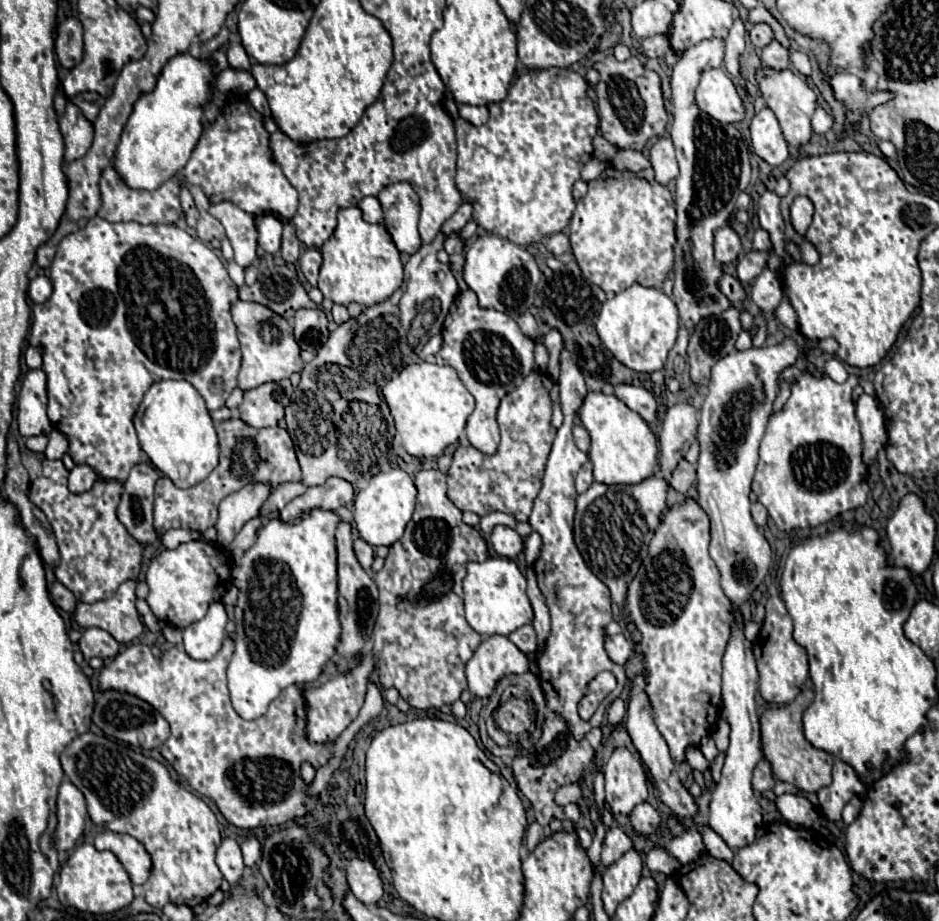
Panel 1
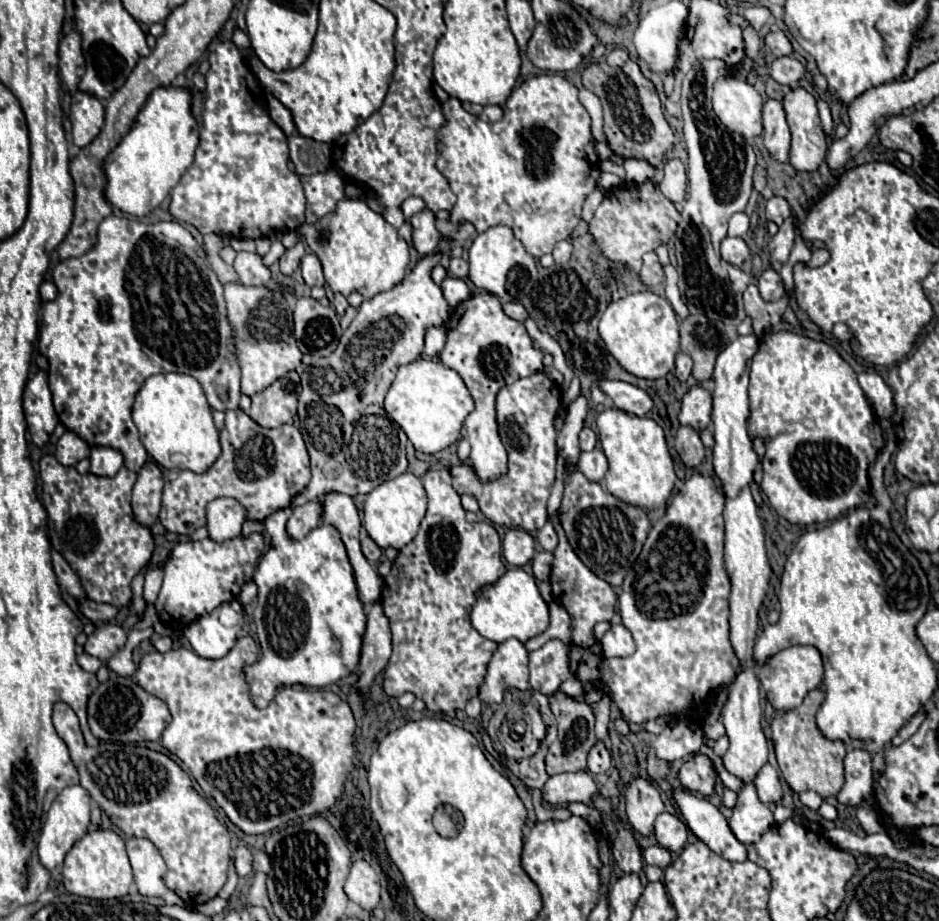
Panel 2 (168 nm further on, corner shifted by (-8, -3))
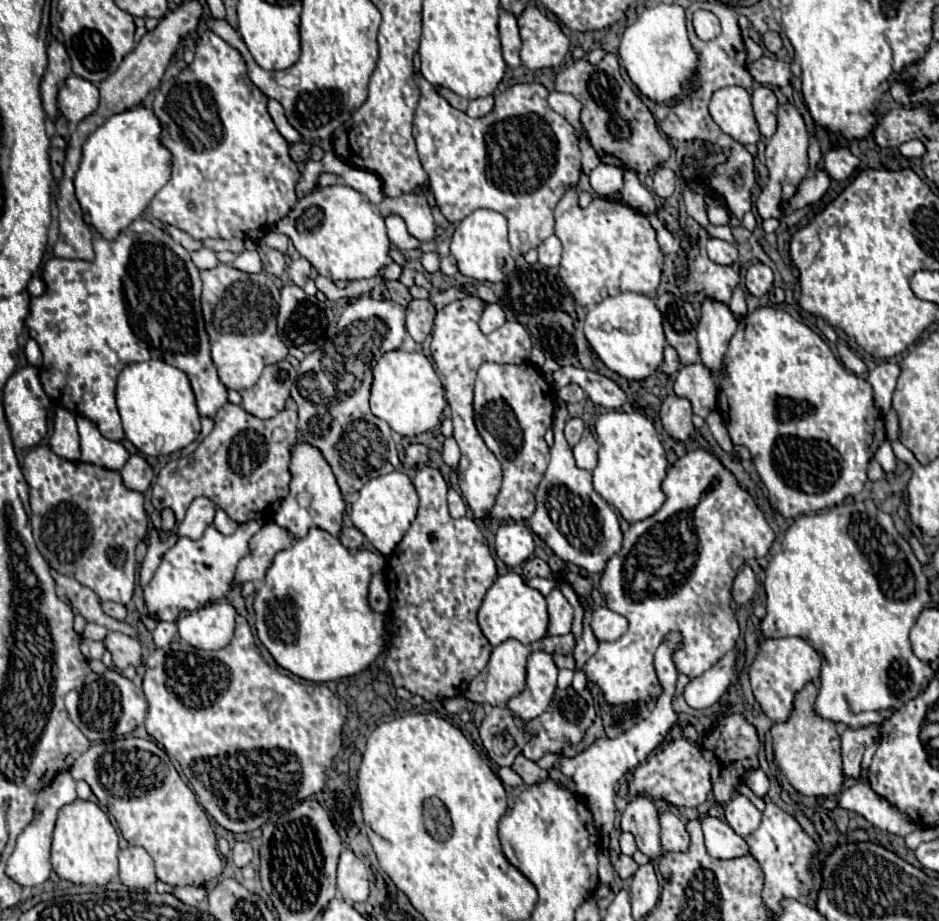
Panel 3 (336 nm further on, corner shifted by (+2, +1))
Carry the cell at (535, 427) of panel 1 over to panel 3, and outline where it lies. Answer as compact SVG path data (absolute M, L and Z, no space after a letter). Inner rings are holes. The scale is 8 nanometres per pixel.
M484 362L478 368L474 384L474 424L484 444L494 450L494 456L504 466L504 482L490 512L492 518L528 520L534 512L534 490L550 460L544 432L552 426L552 418L554 392L534 364Z

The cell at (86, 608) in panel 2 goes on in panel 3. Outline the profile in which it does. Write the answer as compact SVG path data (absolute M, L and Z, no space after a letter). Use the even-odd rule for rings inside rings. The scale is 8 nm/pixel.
M104 602L102 608L104 608L104 612L106 612L108 616L112 616L112 618L116 618L116 620L124 620L124 618L128 616L126 606L124 606L124 604L118 604L118 602Z

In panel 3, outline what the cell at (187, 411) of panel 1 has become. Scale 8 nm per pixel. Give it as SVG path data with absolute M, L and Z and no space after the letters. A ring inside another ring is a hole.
M146 360L124 366L116 384L116 406L124 434L146 456L180 452L200 432L200 416L186 374L164 360Z

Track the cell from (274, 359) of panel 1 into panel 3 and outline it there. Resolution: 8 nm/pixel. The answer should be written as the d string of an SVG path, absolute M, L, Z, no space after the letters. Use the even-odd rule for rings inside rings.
M228 264L200 270L202 278L202 316L210 338L212 362L226 388L242 392L258 382L264 366L276 364L288 356L276 332L276 294L274 282L264 274L248 274Z

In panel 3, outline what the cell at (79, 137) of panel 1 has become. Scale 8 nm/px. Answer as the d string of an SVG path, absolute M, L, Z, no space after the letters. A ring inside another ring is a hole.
M70 74L58 92L58 108L68 122L78 124L86 114L92 114L98 108L98 88L92 82Z

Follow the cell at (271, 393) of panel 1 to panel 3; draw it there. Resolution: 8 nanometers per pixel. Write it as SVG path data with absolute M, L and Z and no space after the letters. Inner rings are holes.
M270 364L264 368L260 380L250 390L242 392L242 406L256 418L272 418L284 408L284 402L290 396L290 386L290 374L278 364Z

